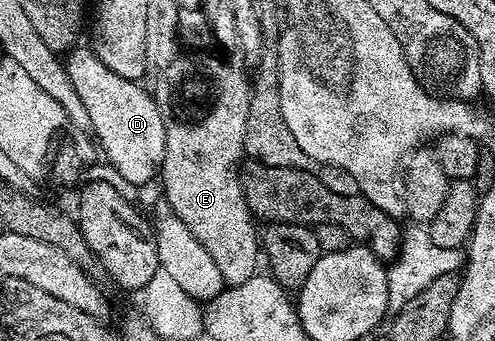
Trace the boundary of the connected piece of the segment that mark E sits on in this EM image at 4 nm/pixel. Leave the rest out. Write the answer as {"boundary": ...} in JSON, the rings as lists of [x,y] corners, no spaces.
{"boundary":[[[225,54],[224,57],[219,58],[217,62],[218,83],[222,83],[222,99],[217,98],[215,103],[210,105],[205,114],[201,116],[202,127],[178,127],[178,131],[174,131],[174,135],[166,135],[166,152],[164,153],[164,161],[160,168],[160,183],[162,179],[162,187],[166,190],[163,191],[164,198],[172,205],[176,217],[180,217],[180,221],[184,221],[184,225],[188,225],[188,229],[194,234],[196,241],[200,241],[200,245],[204,245],[204,249],[208,249],[212,261],[216,261],[216,269],[220,269],[223,284],[234,287],[252,278],[260,267],[260,231],[254,228],[254,226],[256,226],[256,220],[250,213],[250,206],[246,204],[246,194],[242,188],[240,162],[238,163],[238,158],[243,158],[246,149],[246,126],[248,125],[248,105],[250,104],[252,79],[248,72],[241,67],[239,58],[236,55]]]}

